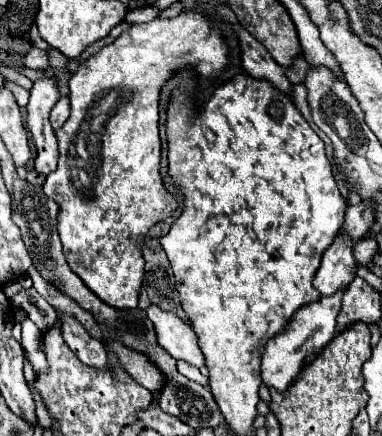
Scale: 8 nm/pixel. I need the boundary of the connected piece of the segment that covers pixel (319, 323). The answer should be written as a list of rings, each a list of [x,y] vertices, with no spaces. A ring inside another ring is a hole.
[[[344,288],[332,296],[324,296],[318,302],[312,302],[304,308],[300,308],[292,322],[288,324],[288,330],[284,330],[282,334],[278,334],[278,338],[272,338],[266,346],[264,358],[262,358],[262,382],[270,388],[276,388],[280,392],[284,392],[288,388],[288,384],[300,374],[304,360],[312,354],[318,354],[336,334],[336,316],[340,312],[342,306],[342,296],[344,296]]]

